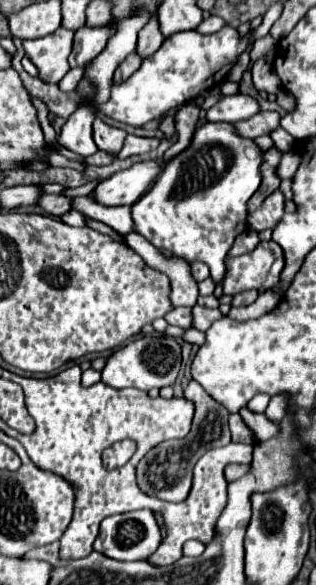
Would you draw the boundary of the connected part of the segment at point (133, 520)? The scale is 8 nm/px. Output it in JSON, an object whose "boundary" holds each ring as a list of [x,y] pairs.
{"boundary":[[[136,510],[104,518],[100,524],[100,534],[94,542],[96,552],[114,560],[146,560],[156,552],[158,546],[160,546],[160,528],[154,520],[152,510]]]}

